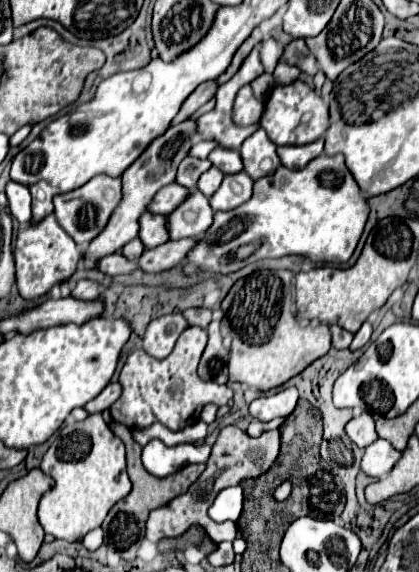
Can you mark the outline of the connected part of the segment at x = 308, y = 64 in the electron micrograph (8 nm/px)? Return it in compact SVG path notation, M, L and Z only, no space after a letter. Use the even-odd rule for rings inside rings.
M295 39L285 47L283 61L299 67L301 71L305 71L309 75L315 75L319 71L319 65L315 65L315 55L307 49L307 43L303 39Z

